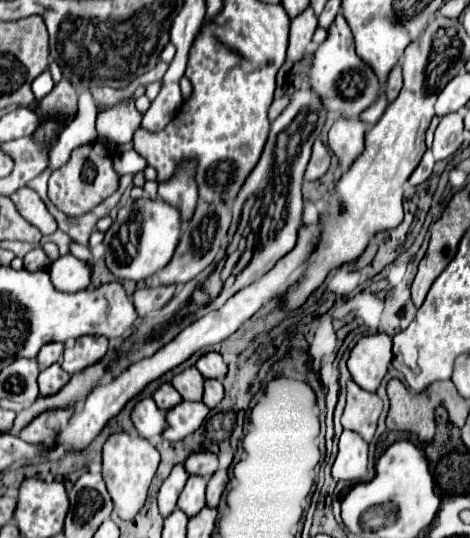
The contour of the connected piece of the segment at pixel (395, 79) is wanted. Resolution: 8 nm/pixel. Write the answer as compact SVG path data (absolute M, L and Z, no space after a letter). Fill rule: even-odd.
M397 63L397 65L391 69L391 73L389 73L387 81L385 81L385 93L387 93L387 101L389 101L389 103L397 97L401 85L403 85L403 79L401 79L401 65Z

